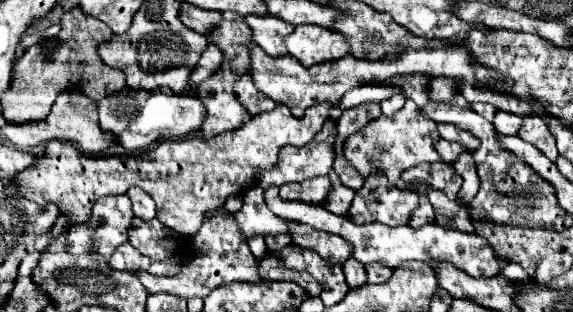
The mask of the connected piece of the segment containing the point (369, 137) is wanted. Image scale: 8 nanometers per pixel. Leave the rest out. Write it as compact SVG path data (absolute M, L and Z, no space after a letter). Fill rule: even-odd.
M407 100L405 106L395 112L395 116L379 116L371 124L367 124L363 130L357 134L349 136L343 146L343 154L347 162L363 176L369 178L371 174L385 174L391 184L399 184L403 172L409 168L415 168L425 162L439 162L439 154L435 152L433 144L439 140L437 124L431 122L431 118L421 116L417 112L417 104L413 100ZM373 162L379 164L379 168L373 168Z

